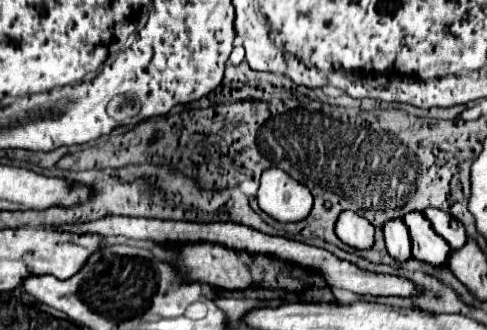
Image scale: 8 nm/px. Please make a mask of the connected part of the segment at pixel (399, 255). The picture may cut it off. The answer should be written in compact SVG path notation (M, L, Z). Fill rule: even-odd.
M397 219L397 221L387 221L385 227L385 245L387 253L397 261L397 263L407 263L411 259L411 237L407 225Z

